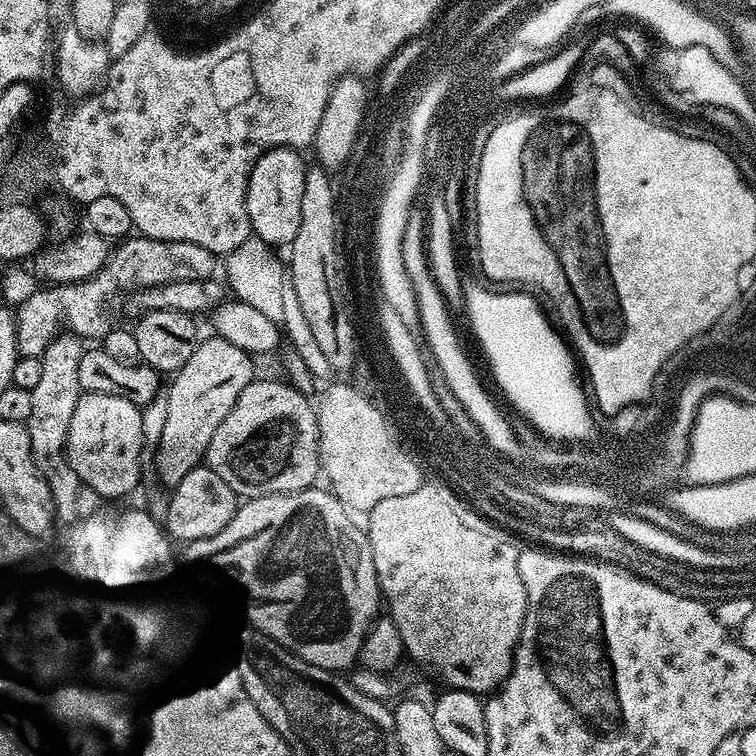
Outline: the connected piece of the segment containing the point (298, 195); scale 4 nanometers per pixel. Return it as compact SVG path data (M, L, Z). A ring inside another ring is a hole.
M269 148L258 158L248 175L246 210L252 223L254 236L271 245L291 245L298 234L298 222L302 218L302 190L306 165L299 151L294 148Z

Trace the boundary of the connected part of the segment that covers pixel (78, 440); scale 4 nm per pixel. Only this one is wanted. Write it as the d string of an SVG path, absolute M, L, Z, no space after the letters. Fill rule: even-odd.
M86 392L81 395L78 406L74 406L74 418L70 418L70 430L68 431L68 461L70 466L74 466L74 474L78 474L81 485L85 489L93 488L100 496L124 496L127 492L132 492L136 488L136 483L142 480L142 473L139 464L139 456L142 454L142 414L141 405L130 402L121 396L106 394L105 392Z

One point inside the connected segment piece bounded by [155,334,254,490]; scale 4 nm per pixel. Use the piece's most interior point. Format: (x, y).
(202, 392)

